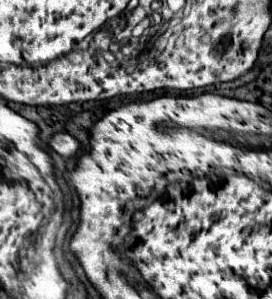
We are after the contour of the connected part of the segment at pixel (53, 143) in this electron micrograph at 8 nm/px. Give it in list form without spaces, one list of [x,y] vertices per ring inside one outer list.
[[[55,133],[51,139],[49,139],[49,147],[59,153],[61,157],[71,157],[79,151],[79,141],[75,137],[71,137],[69,133]]]

